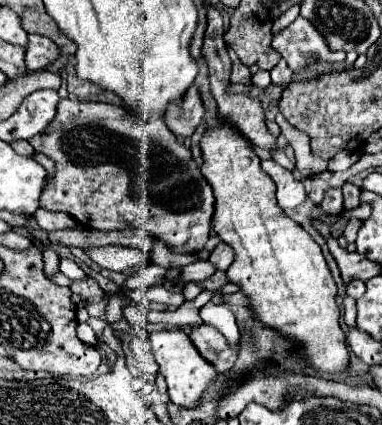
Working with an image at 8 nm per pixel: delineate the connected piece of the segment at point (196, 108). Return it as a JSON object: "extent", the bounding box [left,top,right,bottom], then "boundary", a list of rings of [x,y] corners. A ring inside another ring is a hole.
{"extent":[165,87,205,137],"boundary":[[[189,87],[185,91],[185,95],[181,97],[179,103],[169,103],[167,111],[165,111],[165,121],[167,127],[175,133],[175,135],[183,135],[183,137],[191,137],[193,131],[197,129],[197,125],[201,123],[205,115],[205,109],[201,105],[199,93],[195,87]]]}

